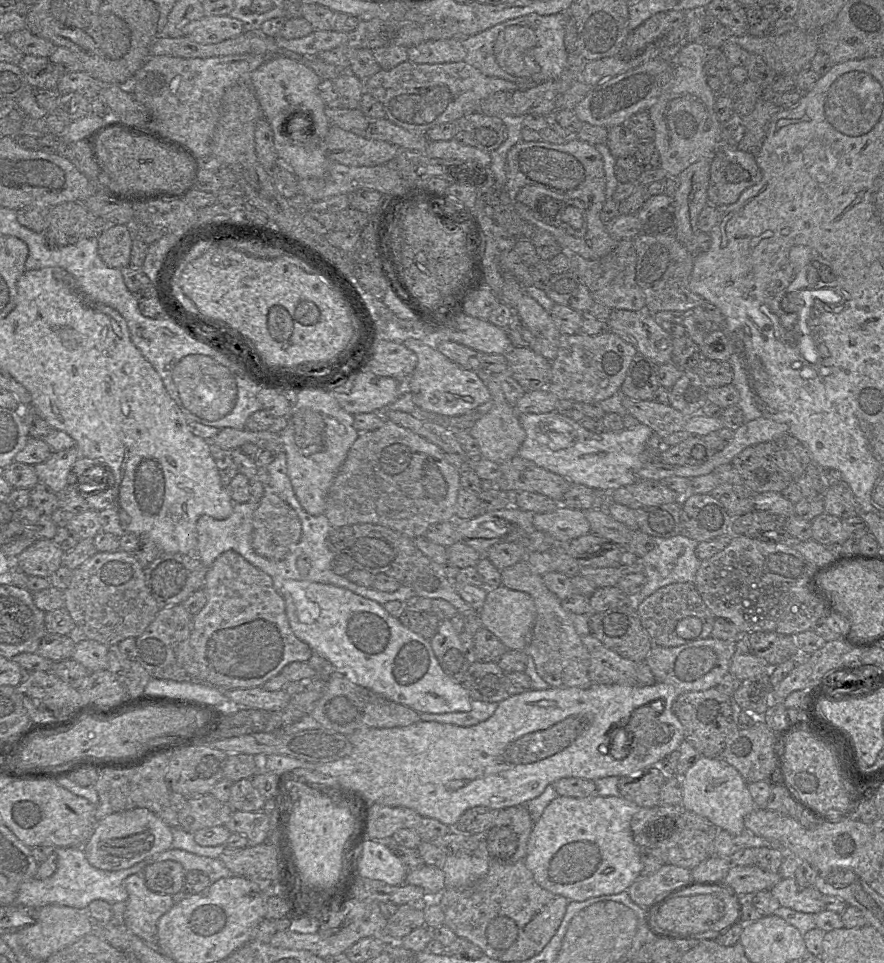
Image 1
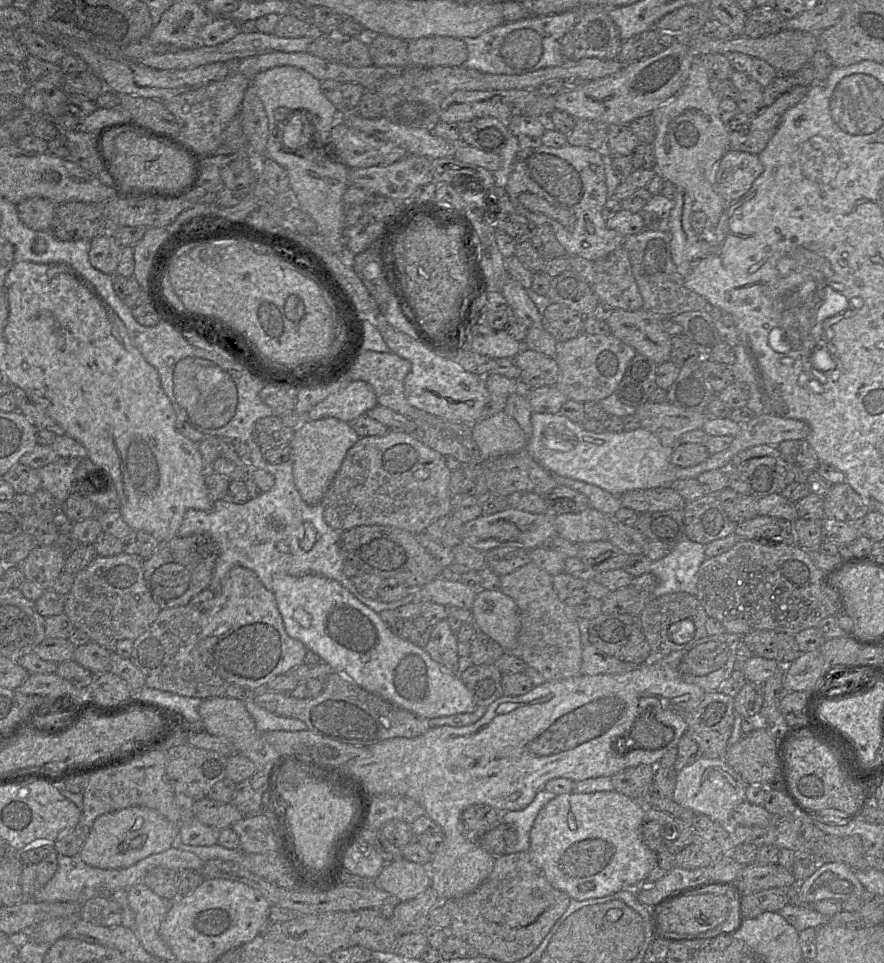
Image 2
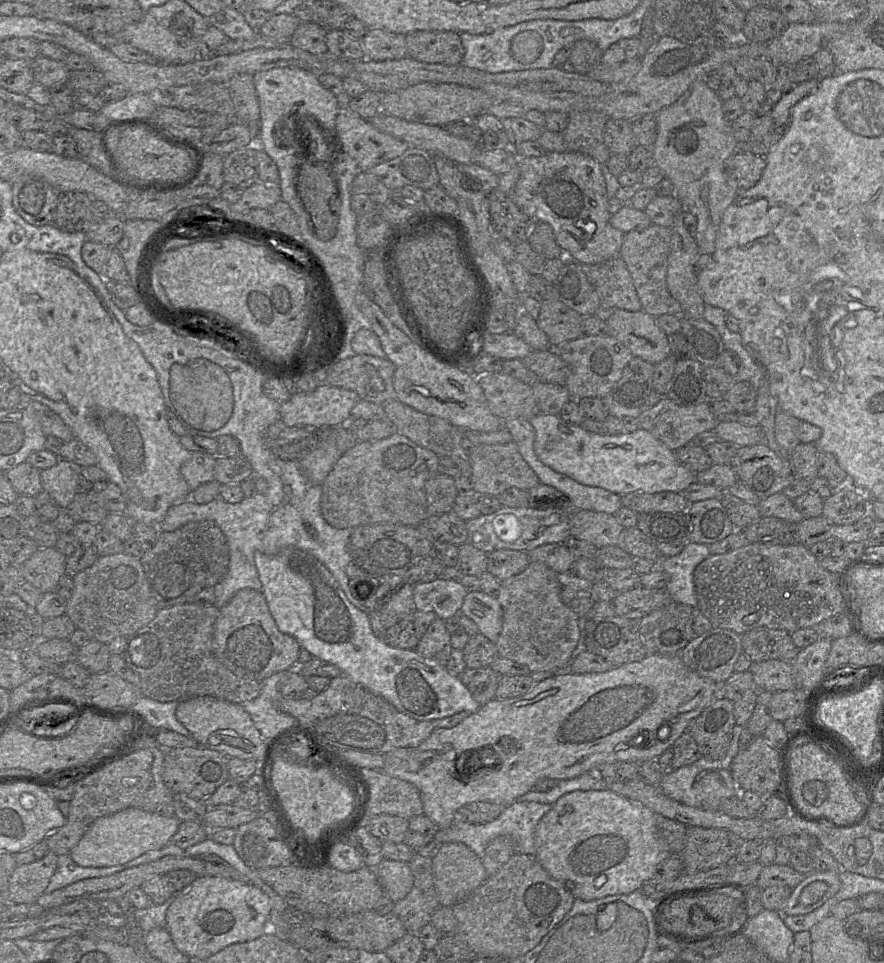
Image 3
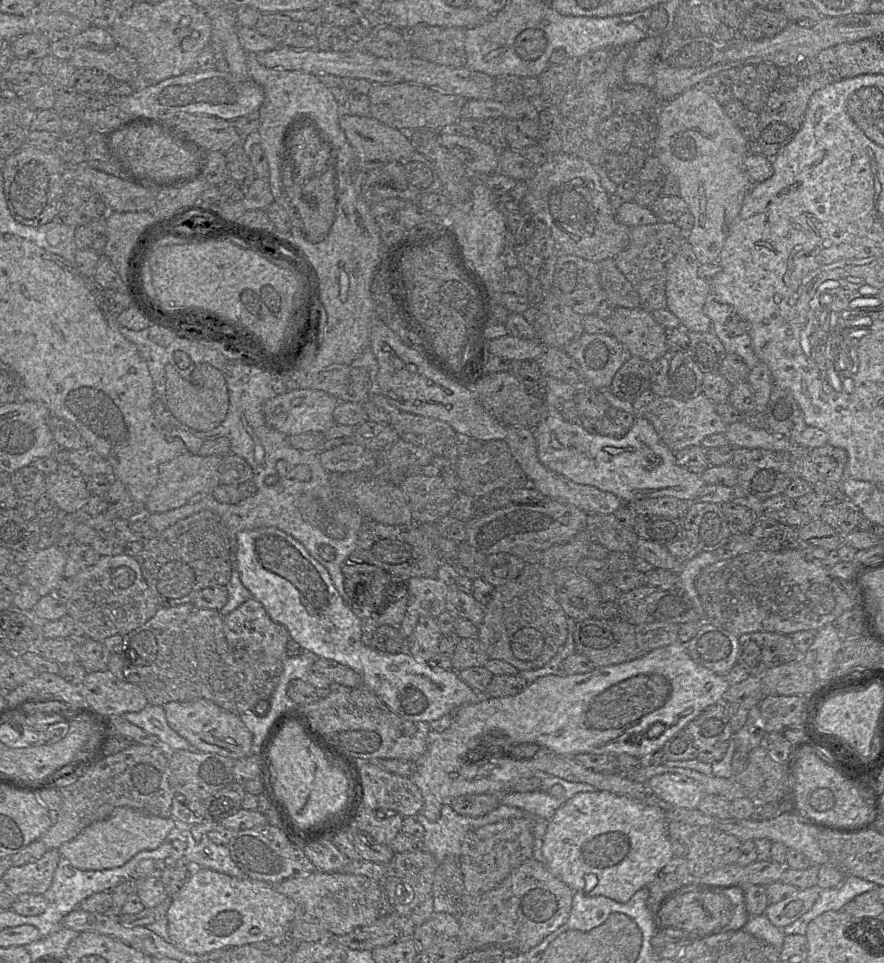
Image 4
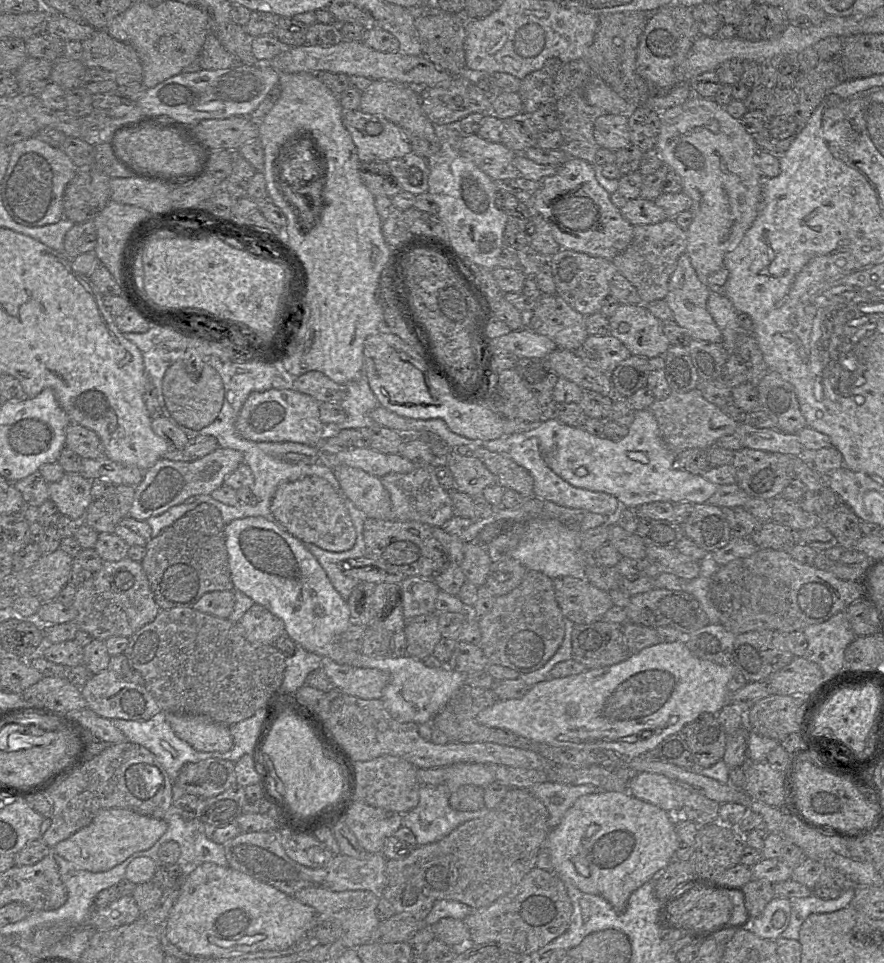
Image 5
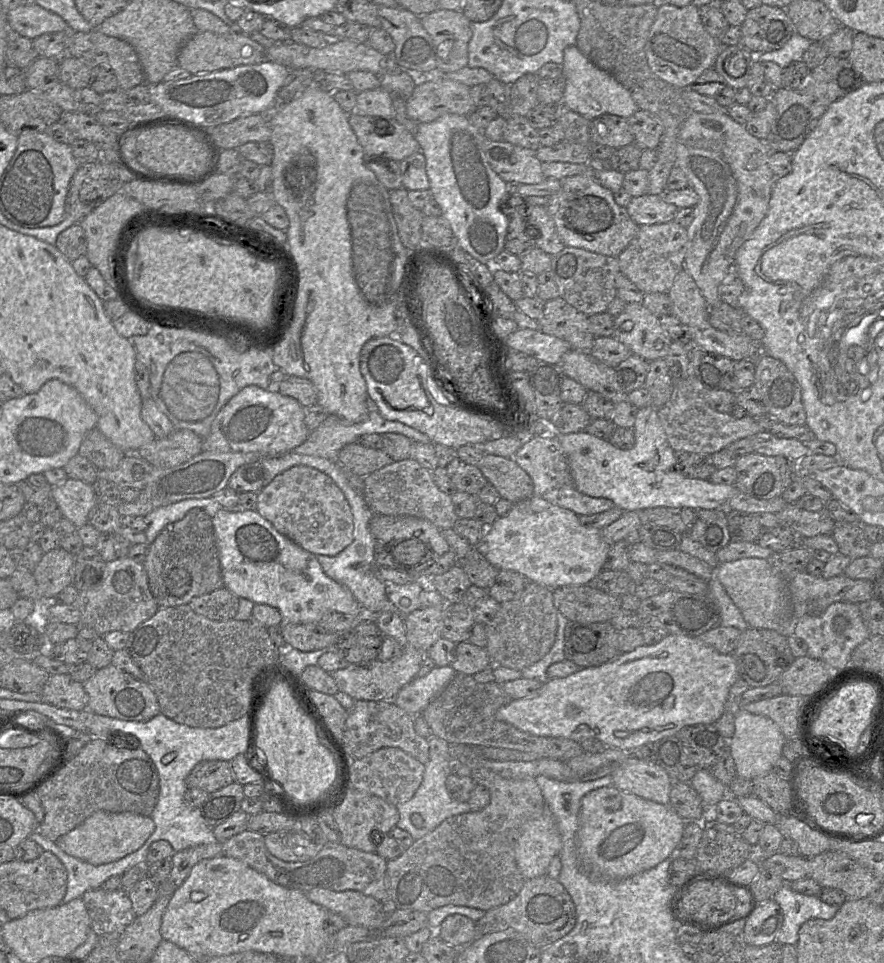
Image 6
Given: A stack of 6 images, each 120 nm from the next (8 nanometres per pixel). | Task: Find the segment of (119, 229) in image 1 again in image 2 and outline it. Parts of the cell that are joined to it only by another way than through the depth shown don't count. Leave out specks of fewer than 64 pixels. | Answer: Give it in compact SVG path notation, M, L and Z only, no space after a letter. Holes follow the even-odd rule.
M111 232L103 233L91 240L89 261L97 270L112 275L118 267L121 249Z

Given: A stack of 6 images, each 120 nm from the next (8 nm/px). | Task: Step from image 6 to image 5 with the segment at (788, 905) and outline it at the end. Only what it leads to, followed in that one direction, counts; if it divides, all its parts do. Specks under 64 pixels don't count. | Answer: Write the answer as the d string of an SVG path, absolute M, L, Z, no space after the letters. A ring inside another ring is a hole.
M853 886L843 890L840 896L836 899L821 899L814 894L811 894L808 897L789 899L791 906L790 920L787 928L781 933L780 938L798 940L800 927L810 914L835 912L848 907L855 896L856 887L862 886Z

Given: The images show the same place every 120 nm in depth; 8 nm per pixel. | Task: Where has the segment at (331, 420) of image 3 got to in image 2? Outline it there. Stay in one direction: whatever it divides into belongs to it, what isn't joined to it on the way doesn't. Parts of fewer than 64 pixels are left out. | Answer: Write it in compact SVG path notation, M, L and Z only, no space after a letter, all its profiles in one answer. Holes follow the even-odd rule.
M356 380L341 386L306 413L298 413L294 409L278 416L286 427L296 429L306 422L328 417L349 423L376 405L377 397L373 388L365 381Z

